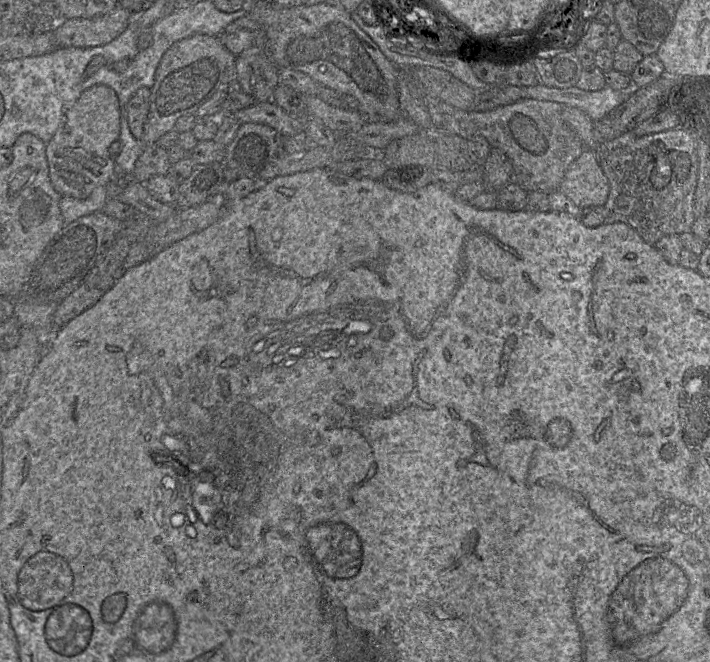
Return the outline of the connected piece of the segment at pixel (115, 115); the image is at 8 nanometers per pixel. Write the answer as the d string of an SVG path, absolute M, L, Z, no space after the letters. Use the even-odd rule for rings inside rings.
M102 84L84 90L66 111L62 123L45 153L51 184L62 197L86 199L92 191L115 178L117 167L110 155L109 146L119 138L120 108L115 91Z

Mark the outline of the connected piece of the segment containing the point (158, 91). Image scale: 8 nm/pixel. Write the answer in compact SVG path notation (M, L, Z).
M195 34L173 43L162 56L155 72L154 84L150 93L149 110L144 123L142 145L154 145L161 136L174 128L180 117L195 114L199 107L208 101L220 86L235 82L236 57L221 43L217 36Z

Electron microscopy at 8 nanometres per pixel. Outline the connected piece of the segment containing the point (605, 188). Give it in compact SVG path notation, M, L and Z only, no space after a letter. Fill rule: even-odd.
M585 148L569 165L558 190L580 209L605 204L609 194L609 182L593 148Z

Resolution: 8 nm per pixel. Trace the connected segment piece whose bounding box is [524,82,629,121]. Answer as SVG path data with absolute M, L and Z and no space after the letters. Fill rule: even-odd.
M541 83L524 88L524 98L553 101L583 111L592 121L599 121L618 107L629 91L616 91L608 86L597 91L585 91L576 86L548 87Z

